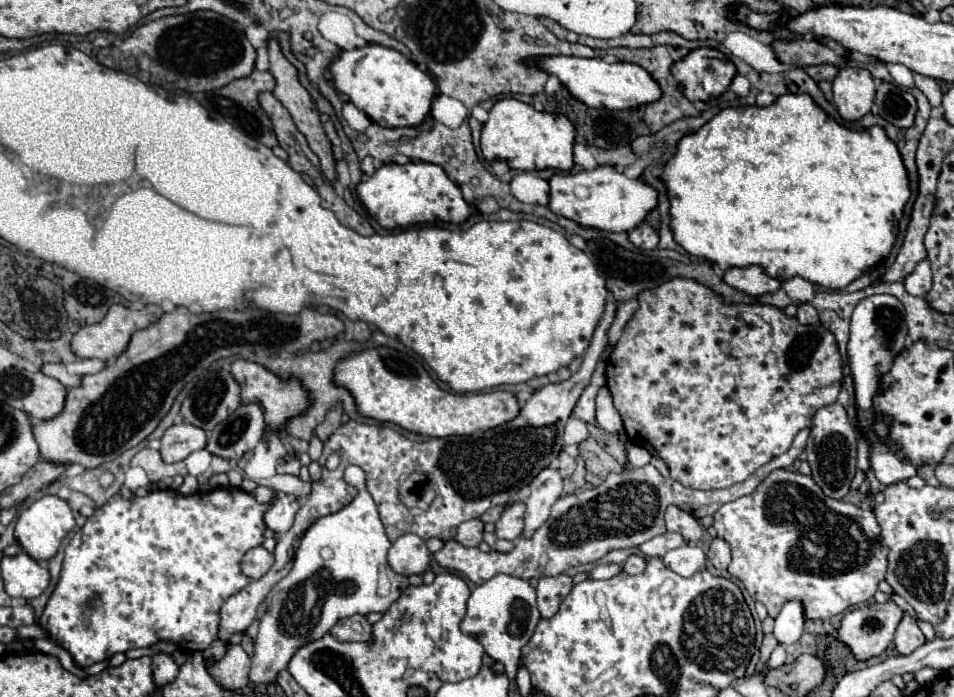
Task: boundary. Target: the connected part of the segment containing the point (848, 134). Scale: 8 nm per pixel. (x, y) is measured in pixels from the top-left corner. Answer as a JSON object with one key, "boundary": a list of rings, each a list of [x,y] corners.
{"boundary":[[[782,95],[768,107],[728,107],[722,109],[718,115],[714,115],[708,123],[704,123],[696,133],[684,135],[678,145],[672,159],[664,165],[662,181],[668,189],[670,199],[670,229],[674,233],[674,241],[688,251],[694,257],[708,259],[716,263],[720,269],[728,267],[748,267],[748,265],[760,265],[764,273],[772,279],[786,281],[790,277],[802,277],[814,285],[822,285],[826,289],[844,289],[848,283],[852,283],[856,277],[864,275],[872,267],[876,267],[884,257],[888,257],[896,233],[898,233],[898,219],[902,217],[904,205],[910,199],[910,187],[906,181],[906,169],[902,165],[902,157],[898,157],[898,149],[894,141],[888,139],[886,131],[882,127],[870,127],[862,131],[852,131],[842,125],[838,125],[828,113],[824,113],[810,95]]]}

